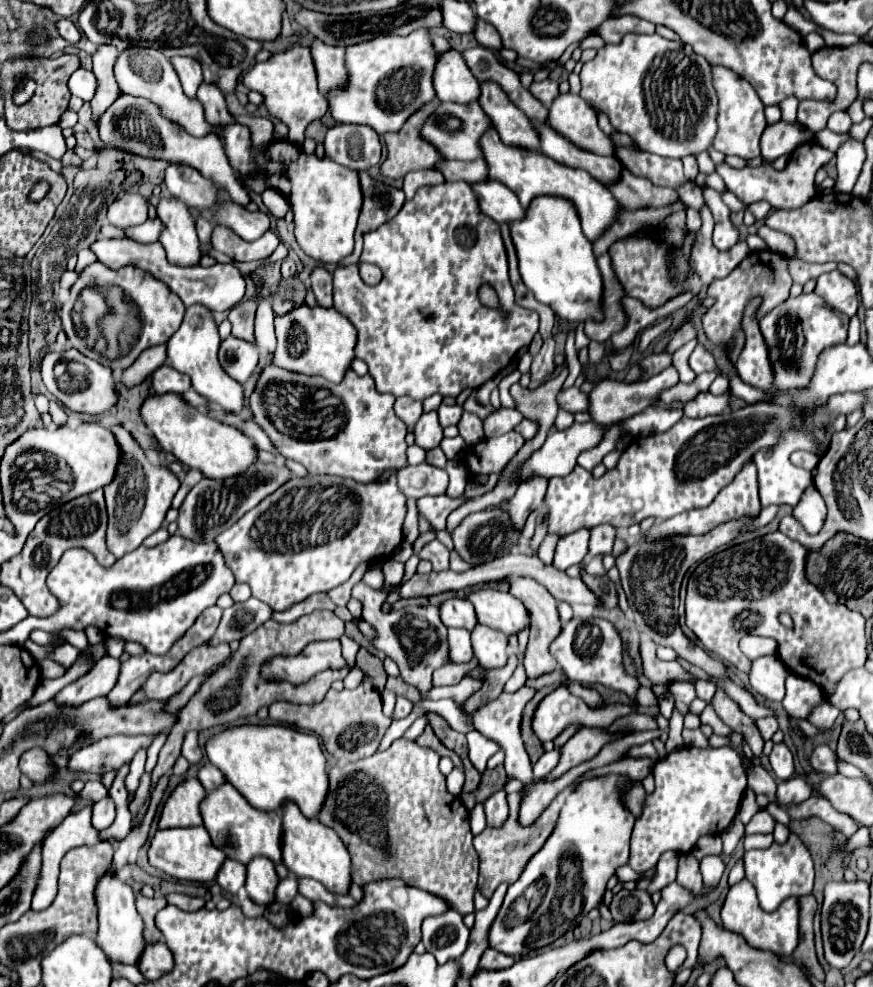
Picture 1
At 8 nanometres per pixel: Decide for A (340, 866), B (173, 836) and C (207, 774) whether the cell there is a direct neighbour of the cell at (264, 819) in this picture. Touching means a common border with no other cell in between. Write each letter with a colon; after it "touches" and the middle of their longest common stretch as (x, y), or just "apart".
A: touches (281, 838)
B: touches (213, 843)
C: touches (217, 787)

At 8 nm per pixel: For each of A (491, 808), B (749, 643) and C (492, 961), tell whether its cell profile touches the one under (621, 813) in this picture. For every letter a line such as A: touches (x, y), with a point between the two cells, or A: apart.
A: apart
B: apart
C: touches (500, 951)

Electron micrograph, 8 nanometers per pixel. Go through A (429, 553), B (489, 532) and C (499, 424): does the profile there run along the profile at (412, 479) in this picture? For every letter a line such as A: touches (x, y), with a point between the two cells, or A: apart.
A: apart
B: apart
C: apart

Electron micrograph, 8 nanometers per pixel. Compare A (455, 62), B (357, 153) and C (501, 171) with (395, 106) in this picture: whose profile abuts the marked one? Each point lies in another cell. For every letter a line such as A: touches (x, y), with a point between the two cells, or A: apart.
A: touches (434, 74)
B: touches (361, 124)
C: apart

